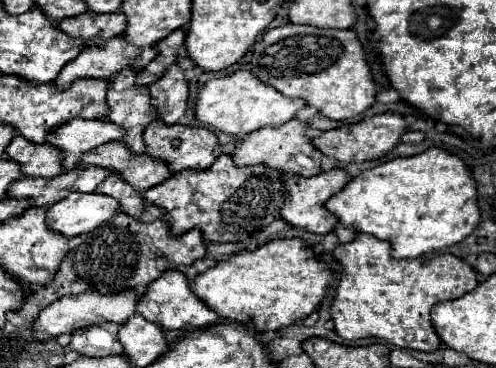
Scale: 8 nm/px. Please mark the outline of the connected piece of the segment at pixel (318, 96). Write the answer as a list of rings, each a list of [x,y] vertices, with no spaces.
[[[292,23],[270,29],[254,43],[248,69],[252,69],[252,75],[262,83],[276,87],[276,91],[286,97],[304,99],[306,105],[334,121],[356,117],[376,101],[370,67],[364,61],[362,45],[352,29],[336,31]]]

